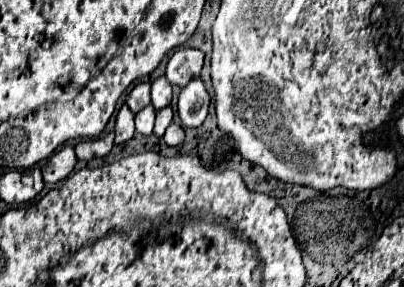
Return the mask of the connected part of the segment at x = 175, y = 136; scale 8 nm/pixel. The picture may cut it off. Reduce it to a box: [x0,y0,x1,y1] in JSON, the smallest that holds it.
[163,123,185,147]

